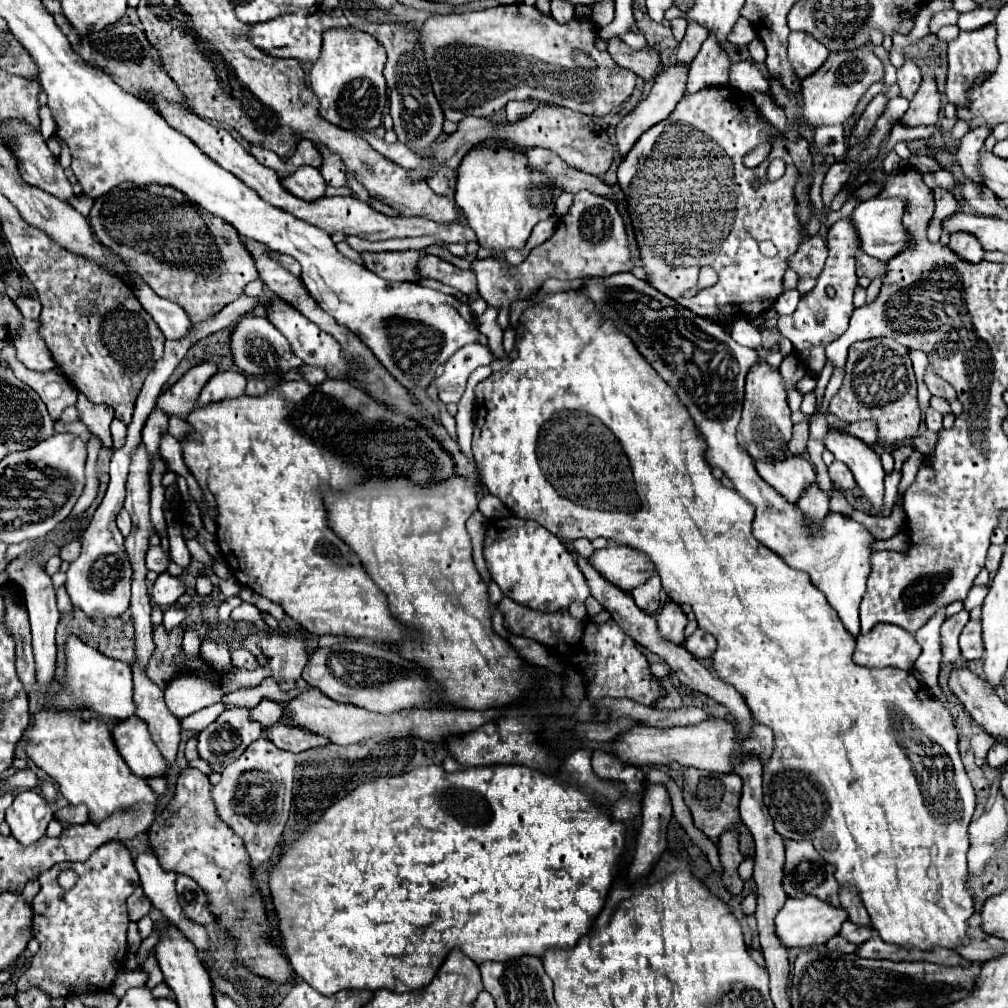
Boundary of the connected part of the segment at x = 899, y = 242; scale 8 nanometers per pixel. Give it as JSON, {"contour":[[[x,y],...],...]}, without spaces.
{"contour":[[[878,196],[862,202],[852,212],[850,218],[854,222],[854,228],[858,230],[862,250],[868,256],[874,256],[882,262],[888,262],[894,254],[900,254],[908,246],[910,236],[906,234],[906,228],[902,226],[902,214],[904,212],[906,212],[906,200],[904,198],[878,198]]]}

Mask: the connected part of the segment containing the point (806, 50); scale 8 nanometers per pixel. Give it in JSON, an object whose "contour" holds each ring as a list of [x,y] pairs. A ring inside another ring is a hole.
{"contour":[[[790,32],[788,58],[790,58],[798,78],[806,78],[824,64],[824,60],[828,58],[828,50],[812,34]]]}

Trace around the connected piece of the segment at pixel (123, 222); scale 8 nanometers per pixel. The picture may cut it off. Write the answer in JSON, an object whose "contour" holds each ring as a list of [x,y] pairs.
{"contour":[[[120,184],[108,194],[94,200],[88,220],[90,220],[94,236],[98,236],[98,242],[110,248],[124,262],[128,262],[130,270],[140,274],[144,282],[154,292],[158,292],[158,296],[182,306],[190,322],[202,322],[210,318],[212,314],[222,310],[226,304],[236,300],[242,288],[250,280],[258,278],[254,260],[250,252],[246,250],[246,246],[242,244],[240,234],[232,226],[222,222],[222,218],[212,218],[200,206],[190,204],[180,190],[174,190],[170,186],[146,184],[146,186],[130,188],[130,184]]]}

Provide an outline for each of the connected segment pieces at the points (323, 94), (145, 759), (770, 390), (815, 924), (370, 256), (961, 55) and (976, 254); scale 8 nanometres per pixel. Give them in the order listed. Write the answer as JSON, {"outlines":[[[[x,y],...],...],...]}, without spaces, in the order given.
{"outlines":[[[[330,28],[322,34],[322,52],[310,70],[310,88],[320,100],[320,114],[344,130],[376,130],[386,108],[386,80],[382,76],[386,52],[370,34],[354,28]]],[[[138,716],[118,722],[112,730],[112,738],[124,762],[136,776],[152,778],[166,774],[166,762],[150,738],[148,726]]],[[[756,362],[746,376],[746,396],[742,420],[738,426],[738,442],[754,460],[782,460],[788,456],[788,442],[792,436],[792,420],[788,408],[788,392],[786,384],[780,376],[780,370],[766,364]]],[[[804,896],[800,900],[788,898],[784,908],[776,916],[776,932],[786,948],[806,950],[806,948],[814,948],[814,946],[824,946],[832,936],[838,934],[838,930],[842,928],[842,922],[846,922],[846,920],[848,918],[846,918],[846,912],[842,910],[842,906],[830,906],[814,896]]],[[[404,250],[404,252],[362,252],[364,266],[390,282],[418,282],[422,276],[418,274],[420,250]]],[[[986,24],[980,30],[970,30],[970,32],[960,32],[956,40],[948,44],[948,82],[946,82],[946,96],[948,102],[954,106],[966,104],[966,92],[984,82],[988,74],[994,72],[998,66],[998,50],[996,50],[996,24]]],[[[956,232],[950,236],[950,250],[954,250],[962,260],[966,262],[982,262],[982,256],[984,256],[984,250],[982,246],[974,240],[972,234],[966,234],[966,232]]]]}

